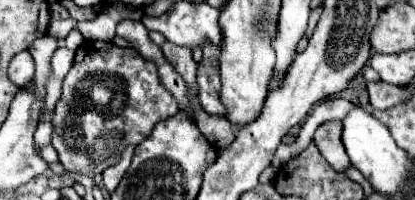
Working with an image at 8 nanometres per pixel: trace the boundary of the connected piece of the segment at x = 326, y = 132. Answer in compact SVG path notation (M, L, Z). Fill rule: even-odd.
M330 121L320 125L320 129L314 135L314 143L318 145L324 159L334 167L334 171L346 171L350 167L350 159L342 145L342 123Z

